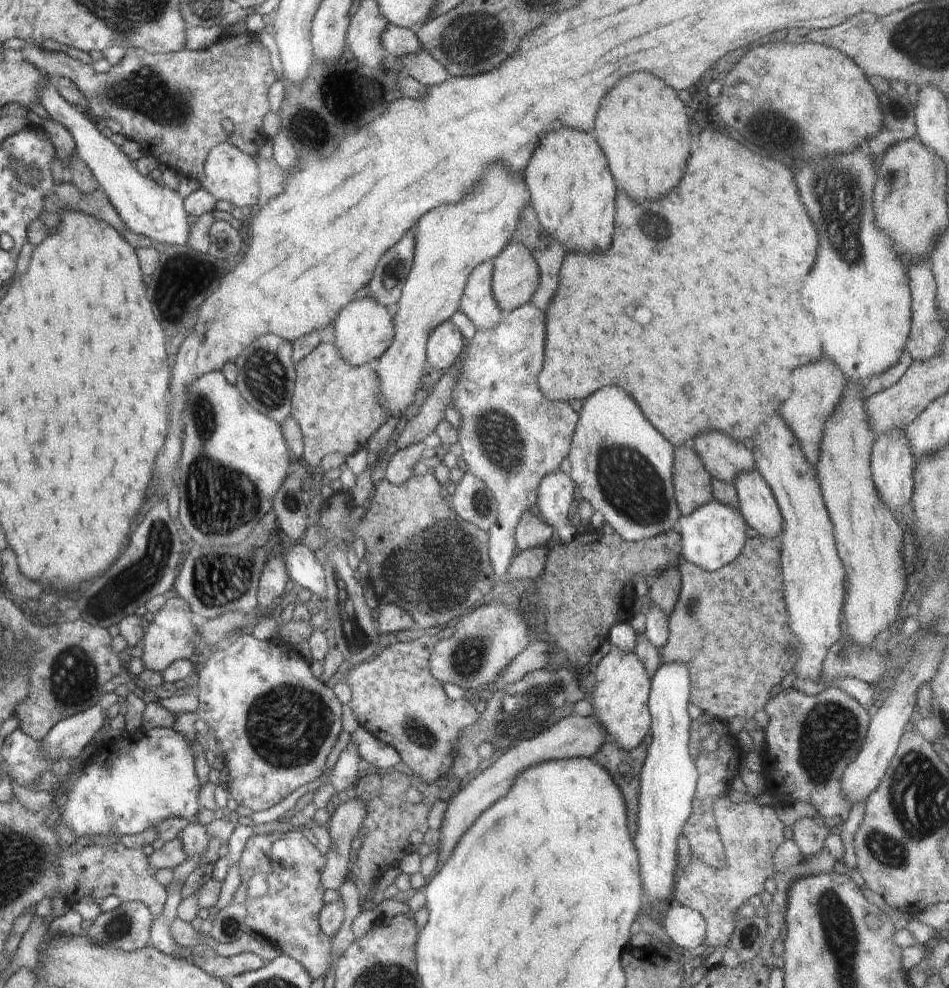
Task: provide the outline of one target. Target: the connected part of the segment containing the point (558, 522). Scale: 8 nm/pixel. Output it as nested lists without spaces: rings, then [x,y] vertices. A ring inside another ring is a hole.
[[[563,471],[548,473],[538,487],[538,508],[546,524],[555,530],[557,542],[568,544],[580,527],[570,524],[568,513],[578,501],[571,475]]]

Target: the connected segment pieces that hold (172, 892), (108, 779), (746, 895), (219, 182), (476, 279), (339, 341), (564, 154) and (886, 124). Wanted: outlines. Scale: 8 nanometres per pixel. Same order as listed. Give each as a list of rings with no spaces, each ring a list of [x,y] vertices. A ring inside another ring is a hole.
[[[170,883],[165,887],[167,899],[162,910],[162,916],[160,918],[154,918],[151,932],[150,932],[150,945],[154,948],[164,952],[164,954],[170,954],[174,958],[180,958],[180,960],[188,960],[183,956],[184,946],[178,944],[174,940],[174,934],[172,934],[172,925],[179,921],[178,904],[180,904],[181,888],[178,888],[176,884]]]
[[[174,728],[138,729],[136,734],[124,731],[120,740],[109,741],[103,747],[98,746],[95,753],[86,760],[82,774],[74,782],[68,794],[66,804],[58,808],[62,812],[64,824],[80,836],[106,836],[114,839],[119,835],[134,835],[146,831],[146,828],[156,827],[166,818],[180,818],[189,821],[195,820],[200,810],[198,802],[199,788],[198,777],[195,771],[194,750],[188,740],[176,732]]]
[[[727,796],[714,800],[714,815],[728,855],[728,865],[714,868],[702,864],[696,856],[690,855],[688,864],[676,858],[676,886],[673,901],[698,911],[706,924],[704,946],[723,950],[728,947],[734,920],[738,910],[750,900],[750,896],[763,891],[764,881],[774,874],[774,853],[785,841],[784,823],[770,806],[758,806],[755,801],[732,802]]]
[[[228,142],[218,144],[208,152],[200,184],[217,201],[228,201],[232,203],[232,206],[240,208],[254,206],[258,202],[258,196],[260,196],[258,166],[256,164],[255,157],[248,156]]]
[[[493,260],[477,266],[466,282],[460,311],[463,312],[476,330],[492,330],[500,322],[503,312],[492,292]]]
[[[359,297],[351,300],[338,313],[332,324],[334,330],[334,346],[340,352],[342,360],[350,366],[364,366],[376,358],[380,358],[392,344],[395,328],[393,314],[385,306],[378,304],[372,298]]]
[[[560,128],[542,140],[548,142],[542,142],[536,148],[523,178],[538,222],[546,234],[564,246],[566,253],[606,252],[614,234],[612,224],[617,187],[600,144],[592,136],[574,128]]]
[[[891,89],[888,92],[878,93],[878,102],[880,103],[880,112],[882,112],[882,128],[878,134],[870,136],[866,140],[867,146],[872,154],[882,155],[887,148],[898,144],[900,140],[908,140],[915,137],[916,134],[916,118],[915,107],[912,106],[906,95],[902,96],[895,90]]]

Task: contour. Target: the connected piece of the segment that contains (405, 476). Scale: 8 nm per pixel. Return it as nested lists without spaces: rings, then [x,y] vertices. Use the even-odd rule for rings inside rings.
[[[420,440],[406,448],[398,449],[381,476],[388,479],[393,485],[404,484],[414,475],[414,466],[426,448],[425,440]]]

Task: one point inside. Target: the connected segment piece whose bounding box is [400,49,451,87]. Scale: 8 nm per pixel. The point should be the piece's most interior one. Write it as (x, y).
(422, 67)

